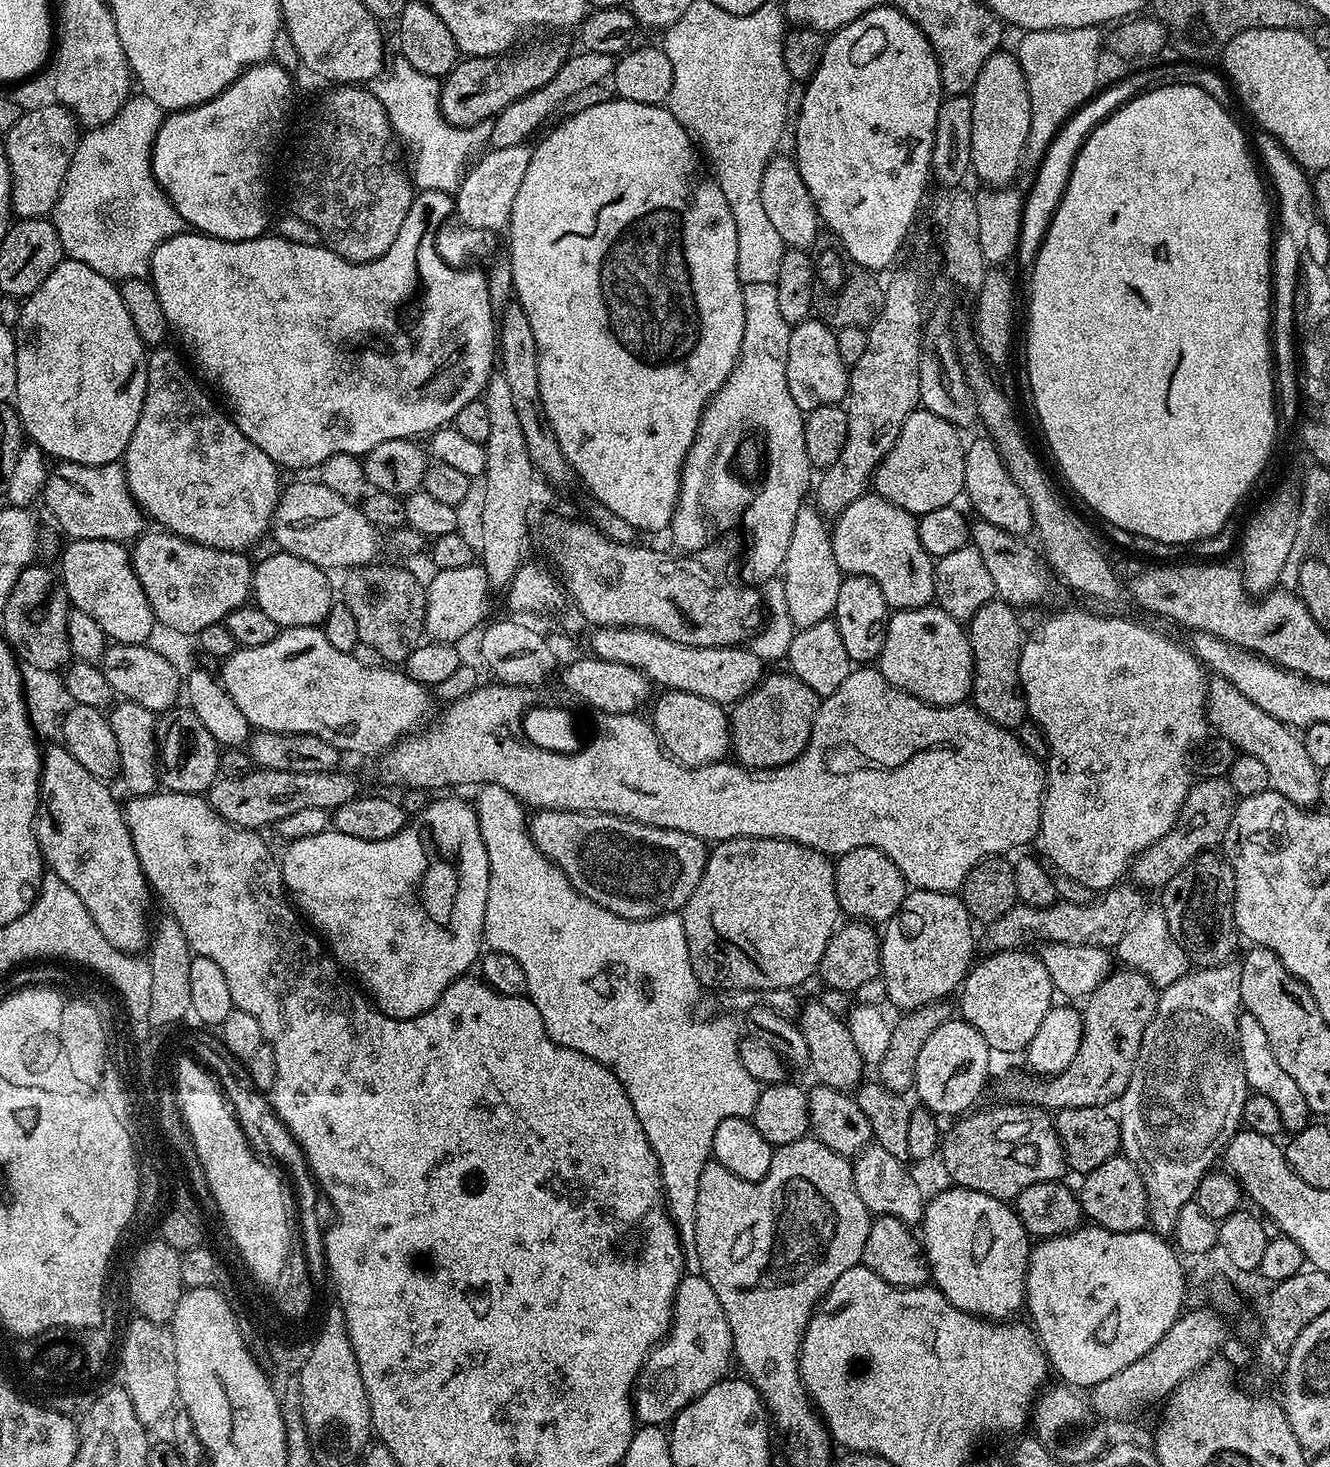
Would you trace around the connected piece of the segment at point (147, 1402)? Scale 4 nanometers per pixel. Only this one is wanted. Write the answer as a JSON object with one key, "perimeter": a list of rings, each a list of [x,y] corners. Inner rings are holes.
{"perimeter":[[[143,1318],[133,1319],[128,1329],[123,1329],[120,1350],[120,1380],[124,1393],[138,1414],[138,1422],[153,1426],[167,1417],[177,1407],[180,1391],[174,1358],[174,1342],[171,1331],[163,1324],[155,1324]],[[124,1338],[124,1341],[123,1341]]]}

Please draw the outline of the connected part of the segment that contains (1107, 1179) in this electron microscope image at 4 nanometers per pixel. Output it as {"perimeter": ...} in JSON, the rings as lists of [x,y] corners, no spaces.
{"perimeter":[[[1123,1154],[1110,1157],[1102,1166],[1083,1173],[1084,1180],[1078,1187],[1080,1210],[1088,1216],[1097,1228],[1105,1228],[1111,1232],[1142,1232],[1149,1227],[1148,1199],[1146,1186],[1142,1182],[1142,1174]]]}

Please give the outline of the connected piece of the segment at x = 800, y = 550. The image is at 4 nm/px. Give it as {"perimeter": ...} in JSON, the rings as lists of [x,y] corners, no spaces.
{"perimeter":[[[806,502],[802,505],[798,510],[798,518],[794,520],[790,550],[786,550],[782,579],[786,590],[786,608],[790,610],[792,627],[796,630],[829,619],[836,610],[842,573],[834,559],[829,525],[827,523],[824,525],[823,522],[825,523],[815,503]]]}

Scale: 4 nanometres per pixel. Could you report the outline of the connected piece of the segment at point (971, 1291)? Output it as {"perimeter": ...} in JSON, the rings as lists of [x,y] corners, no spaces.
{"perimeter":[[[948,1186],[945,1192],[929,1199],[924,1206],[922,1247],[928,1257],[930,1280],[958,1310],[985,1319],[1012,1318],[1025,1307],[1024,1282],[1028,1269],[1028,1255],[1033,1250],[1027,1230],[1022,1226],[1011,1203],[982,1194],[978,1190]]]}

